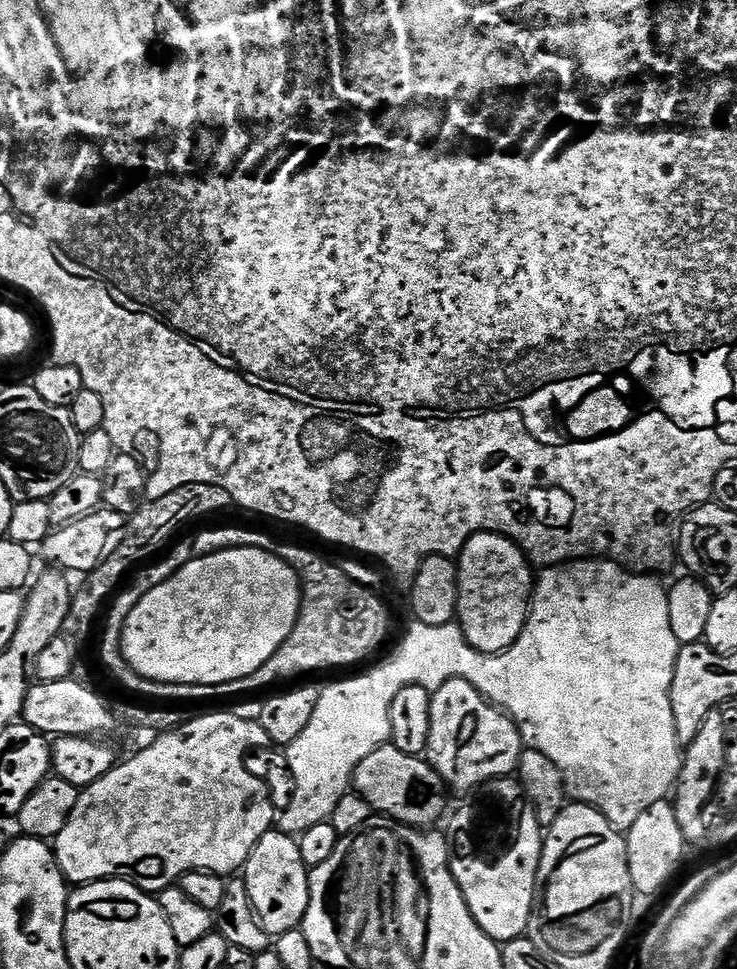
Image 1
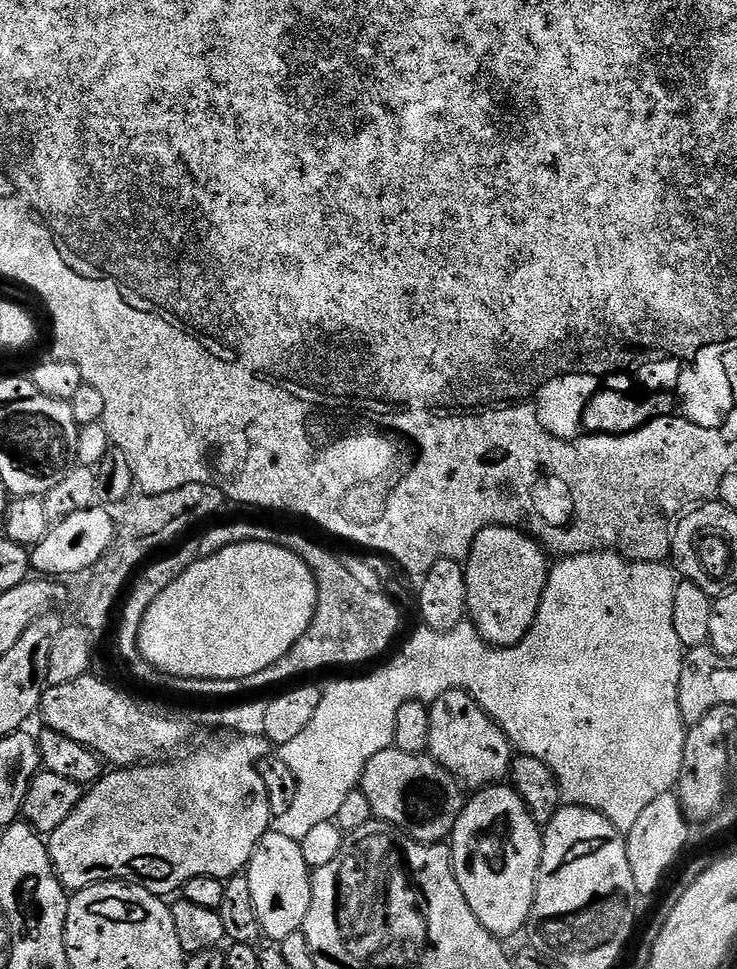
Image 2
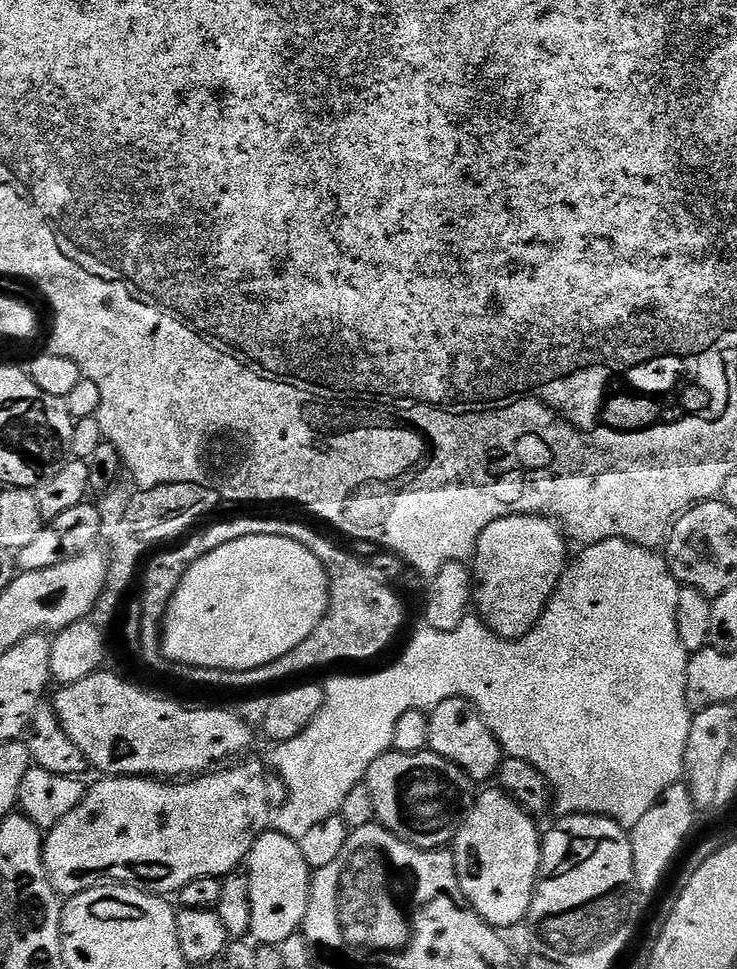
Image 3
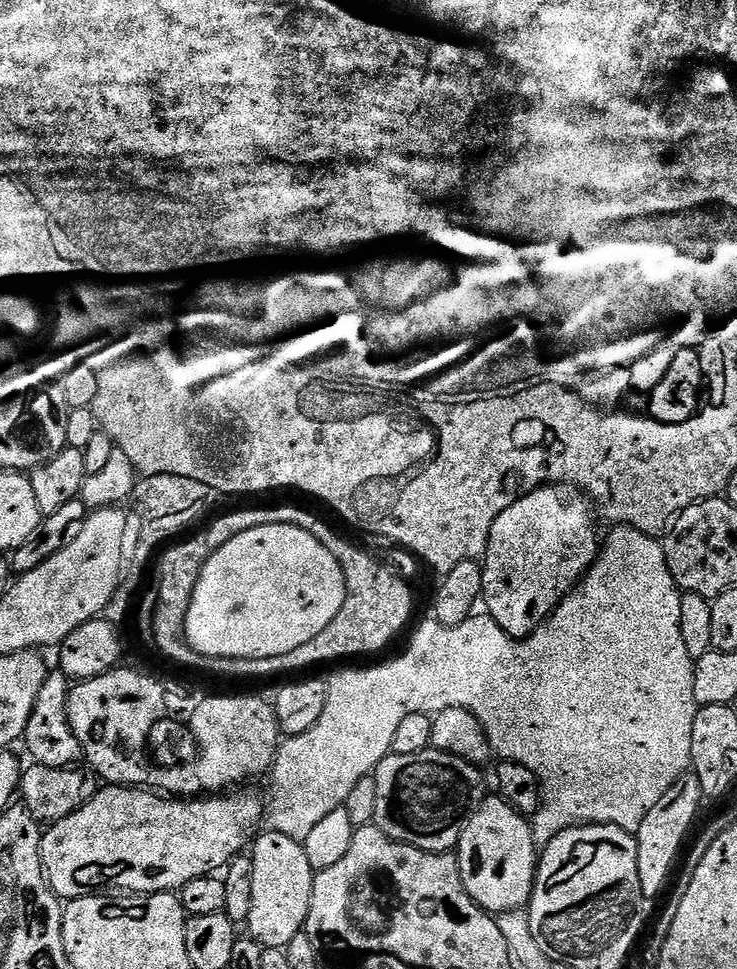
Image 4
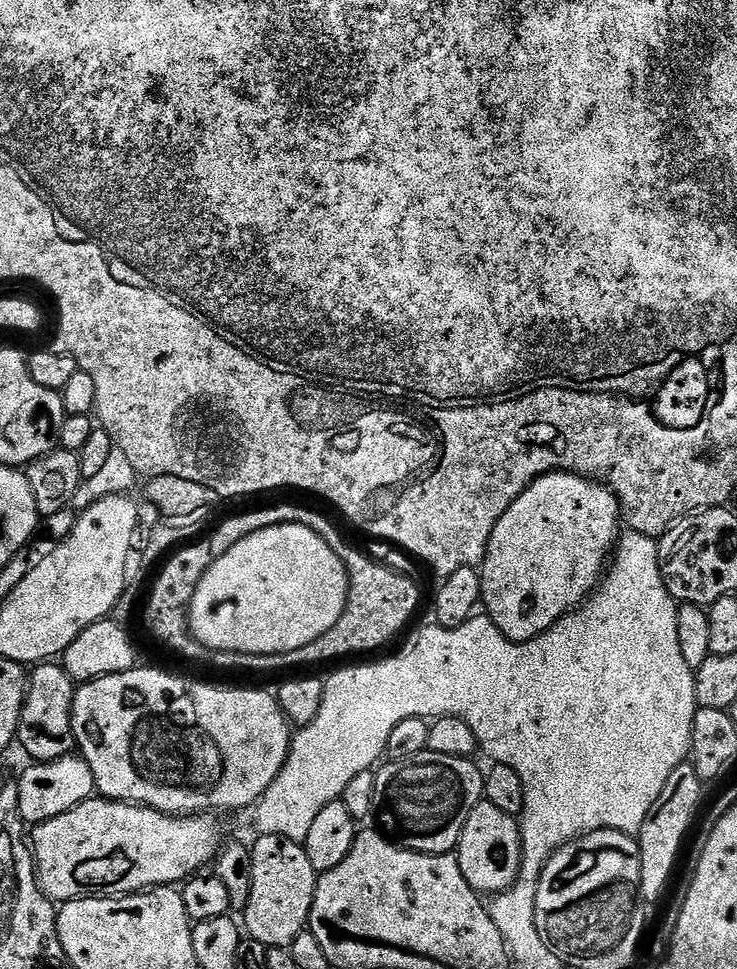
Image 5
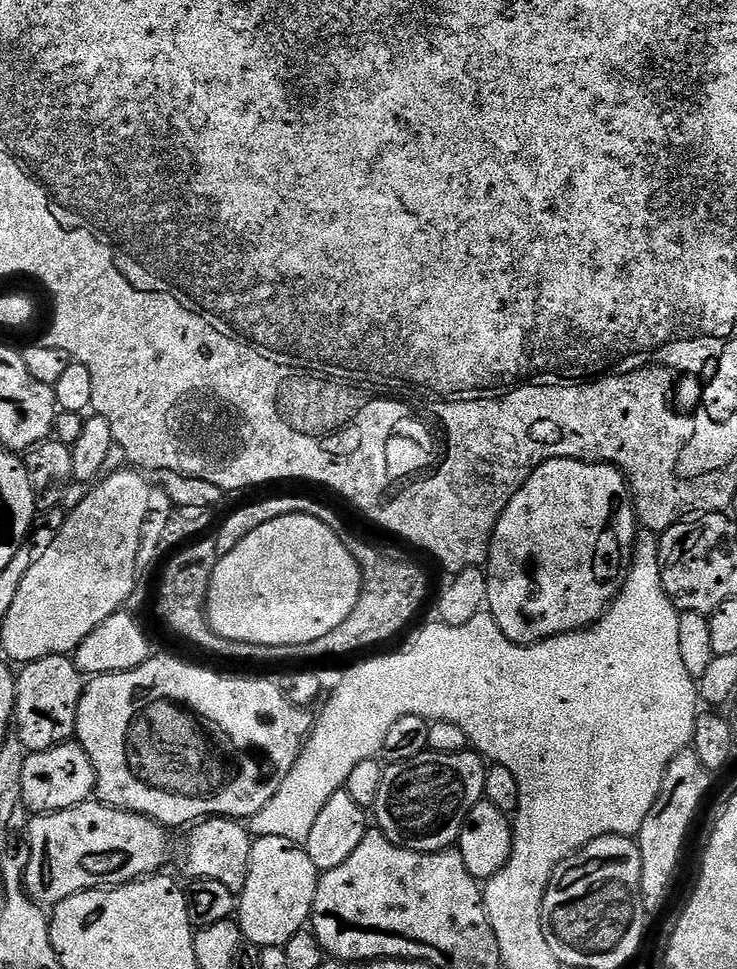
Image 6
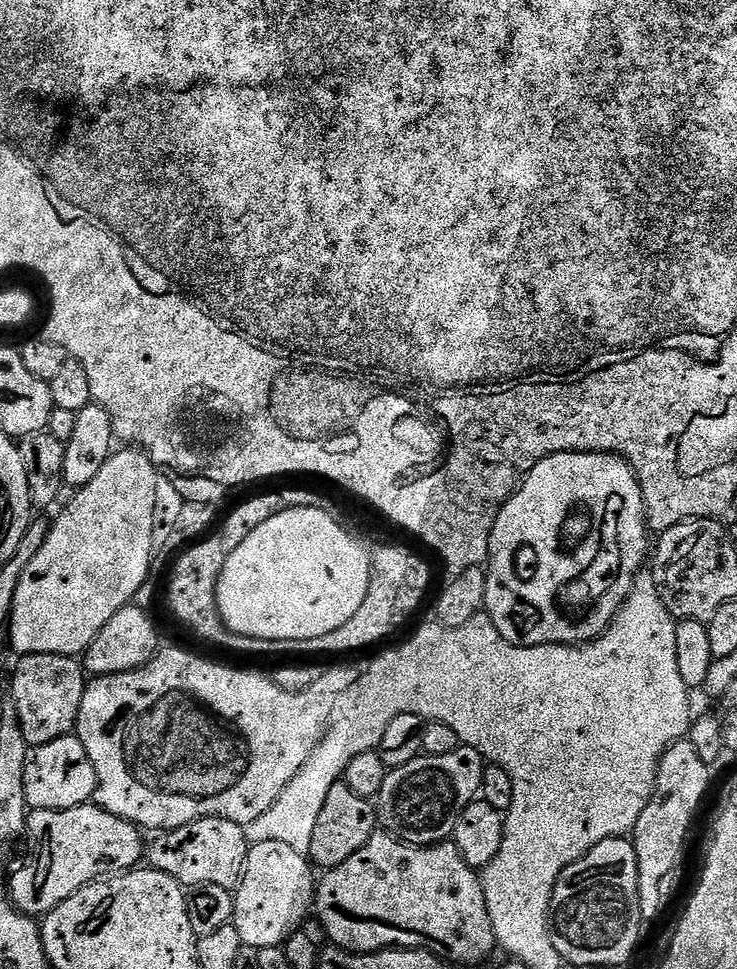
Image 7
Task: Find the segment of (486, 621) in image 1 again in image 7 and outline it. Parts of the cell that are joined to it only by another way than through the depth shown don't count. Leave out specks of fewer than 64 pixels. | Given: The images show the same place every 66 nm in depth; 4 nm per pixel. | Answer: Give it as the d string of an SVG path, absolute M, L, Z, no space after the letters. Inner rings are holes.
M563 452L542 458L528 471L519 488L502 506L498 518L494 522L494 530L490 534L490 550L486 561L488 581L486 582L486 598L484 608L486 615L492 619L498 634L506 638L506 642L517 644L523 648L533 648L543 644L590 644L597 640L604 631L616 620L616 615L624 607L640 568L650 556L650 529L644 515L644 495L636 477L636 471L628 465L623 456L610 452Z

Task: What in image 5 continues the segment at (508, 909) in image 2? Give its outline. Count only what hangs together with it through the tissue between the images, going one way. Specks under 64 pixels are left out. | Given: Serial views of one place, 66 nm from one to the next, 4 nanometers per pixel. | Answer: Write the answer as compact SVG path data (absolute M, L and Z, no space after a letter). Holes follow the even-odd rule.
M487 802L474 806L462 830L458 855L462 874L466 874L466 882L470 882L474 891L481 894L507 892L512 883L520 877L522 838L519 819Z

